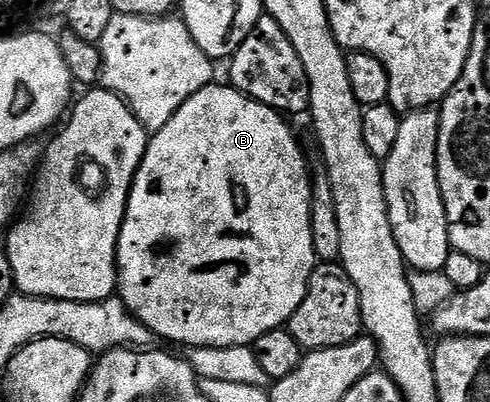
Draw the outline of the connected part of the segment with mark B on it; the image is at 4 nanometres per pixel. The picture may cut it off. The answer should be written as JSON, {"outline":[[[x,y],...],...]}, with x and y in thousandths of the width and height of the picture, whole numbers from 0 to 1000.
{"outline":[[[433,206],[416,216],[410,226],[396,231],[378,256],[369,256],[369,266],[361,276],[361,286],[353,286],[353,296],[345,296],[345,306],[337,306],[337,316],[329,316],[329,326],[320,326],[300,353],[300,373],[292,388],[292,403],[284,408],[284,423],[276,428],[276,450],[267,460],[267,483],[259,498],[259,530],[251,537],[251,562],[243,577],[243,634],[239,642],[239,736],[245,749],[255,754],[255,764],[267,776],[276,791],[288,803],[296,803],[296,813],[304,813],[304,823],[312,823],[335,851],[359,848],[371,863],[396,863],[400,858],[416,858],[418,863],[476,863],[478,858],[512,858],[533,833],[541,833],[549,823],[584,811],[592,801],[598,774],[606,774],[606,764],[614,764],[614,744],[622,744],[622,724],[627,706],[635,692],[635,677],[641,674],[647,657],[647,642],[639,624],[639,565],[635,562],[635,443],[637,433],[627,430],[627,400],[618,393],[618,371],[610,363],[610,351],[602,343],[598,323],[586,313],[588,294],[576,281],[567,281],[563,271],[553,271],[541,256],[518,251],[512,241],[502,241],[490,221],[473,216],[469,209],[445,211]]]}

